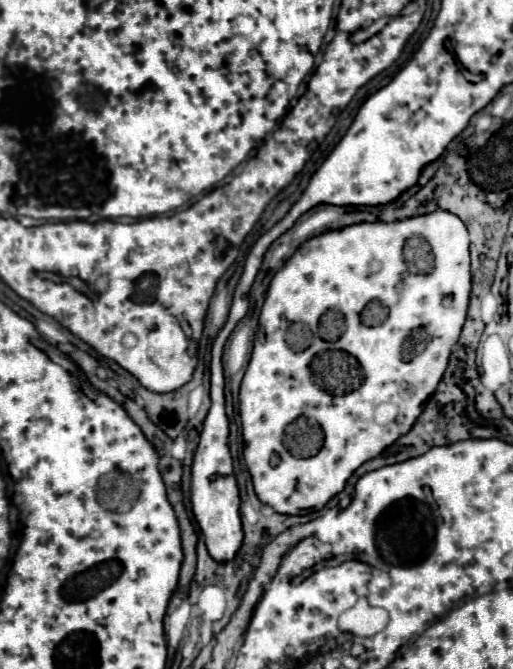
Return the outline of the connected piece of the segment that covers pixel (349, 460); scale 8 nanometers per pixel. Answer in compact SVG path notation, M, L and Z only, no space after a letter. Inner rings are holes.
M444 209L392 223L354 223L316 235L296 249L296 253L270 281L258 319L266 341L254 341L252 359L239 392L242 435L248 447L246 451L260 463L270 463L278 455L278 465L246 465L254 491L262 503L284 515L302 515L322 509L344 489L350 475L362 463L378 457L386 447L412 429L424 409L424 403L432 397L448 367L452 347L456 345L466 321L470 289L470 235L460 217ZM366 307L370 307L368 315L364 315ZM338 309L346 313L346 333L334 341L336 329L344 325L344 317L340 317L342 313ZM284 343L288 343L288 349L294 351L284 351ZM382 403L392 403L398 411L392 417L380 415L378 407ZM306 418L315 418L318 423Z

